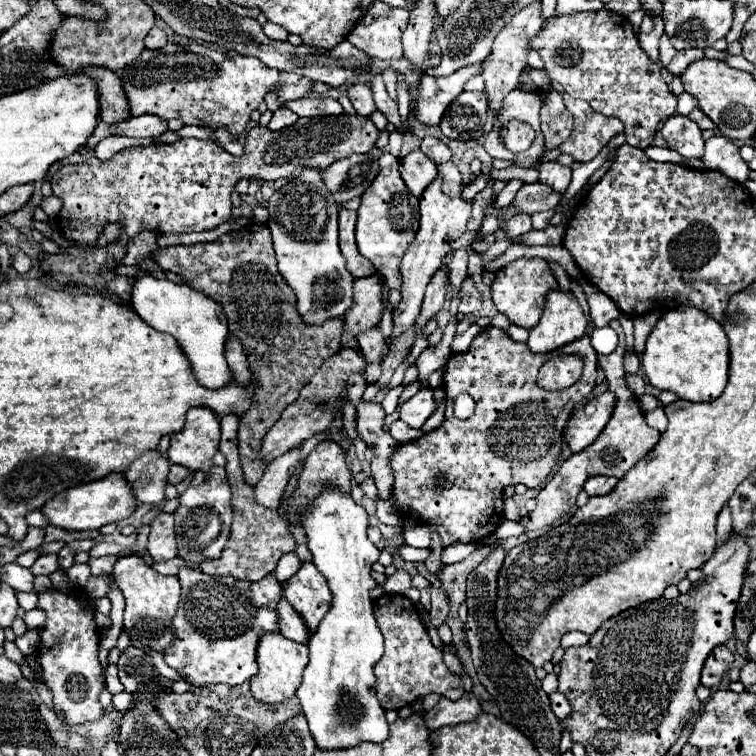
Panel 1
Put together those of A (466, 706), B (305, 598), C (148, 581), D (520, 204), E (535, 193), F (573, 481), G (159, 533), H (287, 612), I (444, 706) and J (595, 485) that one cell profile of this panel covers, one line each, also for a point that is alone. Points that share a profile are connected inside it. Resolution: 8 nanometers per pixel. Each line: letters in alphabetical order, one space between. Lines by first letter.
A I
B
C
D E
F
G
H
J

